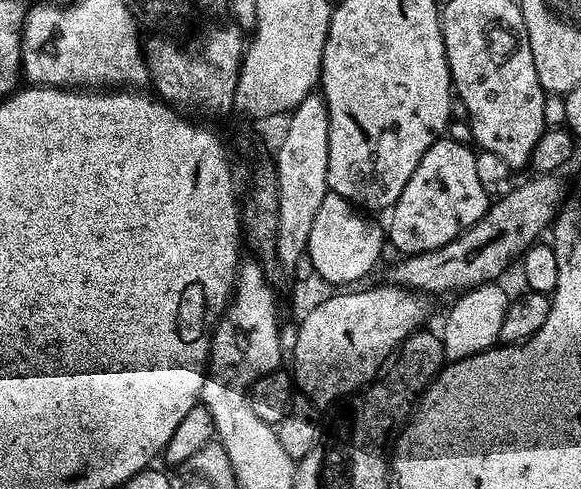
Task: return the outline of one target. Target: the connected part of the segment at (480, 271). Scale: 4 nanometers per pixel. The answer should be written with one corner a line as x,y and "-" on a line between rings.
534,174
529,177
531,180
526,180
523,184
515,183
510,192
497,197
487,207
486,213
471,228
461,232
443,248
415,256
403,255
399,264
391,266
389,283
435,298
434,296
442,296
445,292
463,294
497,281
497,276
514,259
515,263
523,253
539,243
541,236
538,235
553,225
564,204
560,177
558,174

